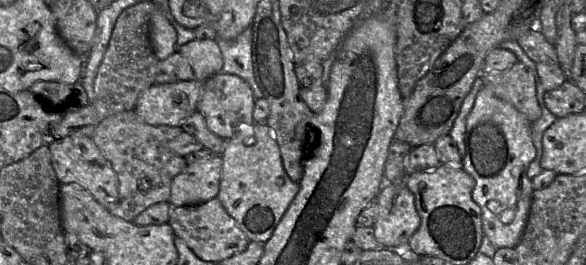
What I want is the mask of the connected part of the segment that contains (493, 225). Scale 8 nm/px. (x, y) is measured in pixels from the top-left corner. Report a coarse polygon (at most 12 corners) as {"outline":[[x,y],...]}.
{"outline":[[483,86],[460,167],[483,234],[515,248],[534,192],[532,123]]}

